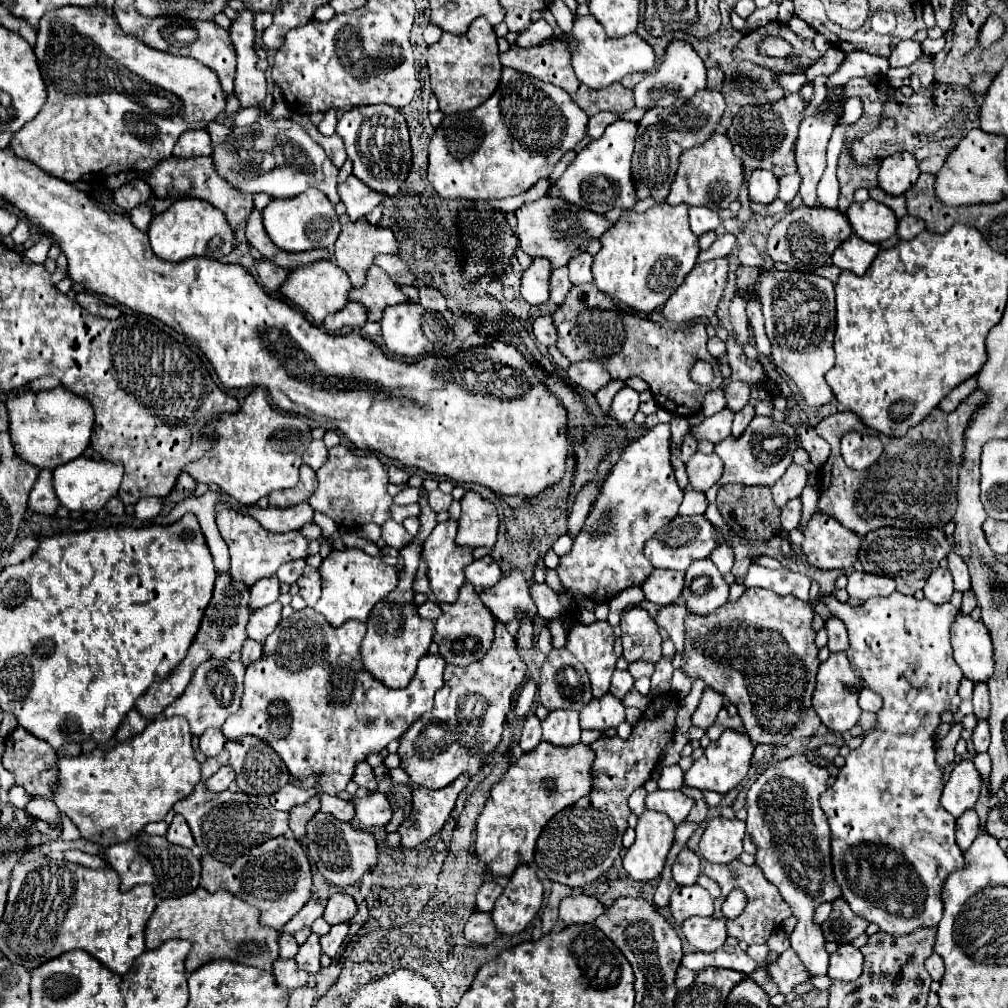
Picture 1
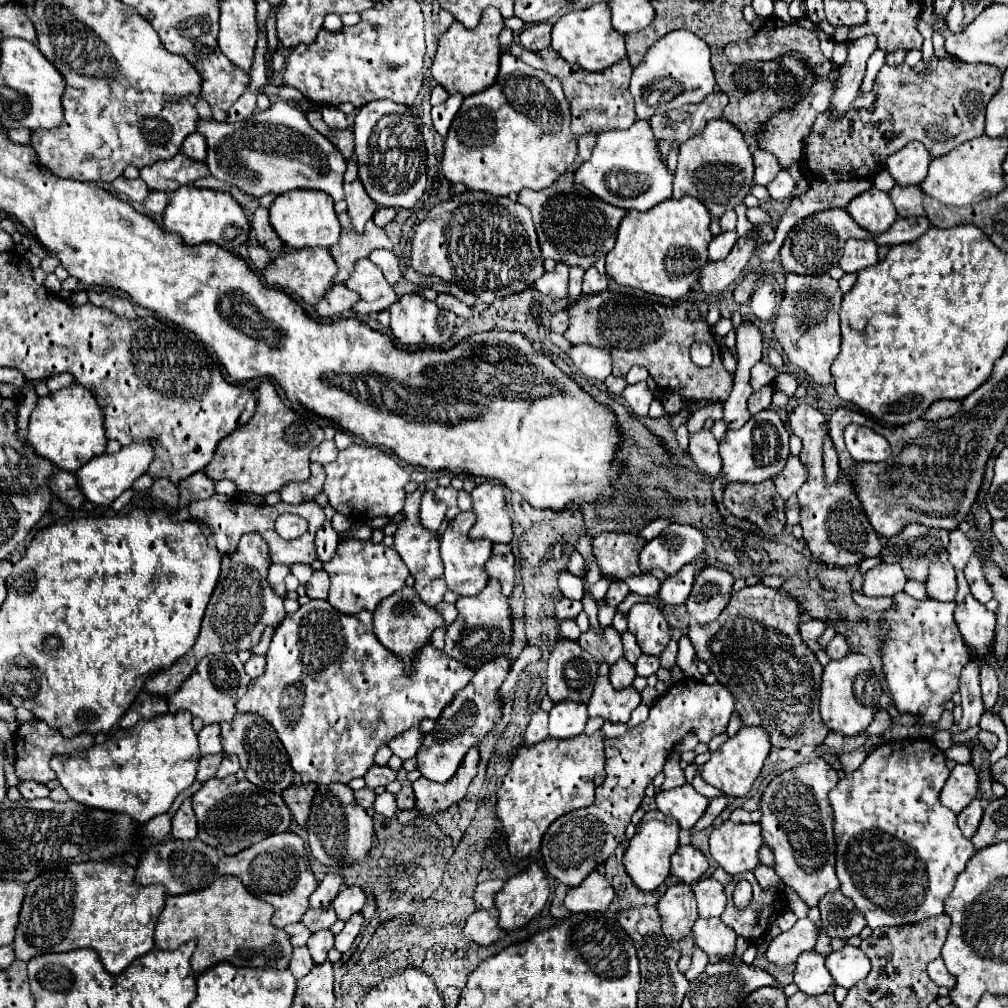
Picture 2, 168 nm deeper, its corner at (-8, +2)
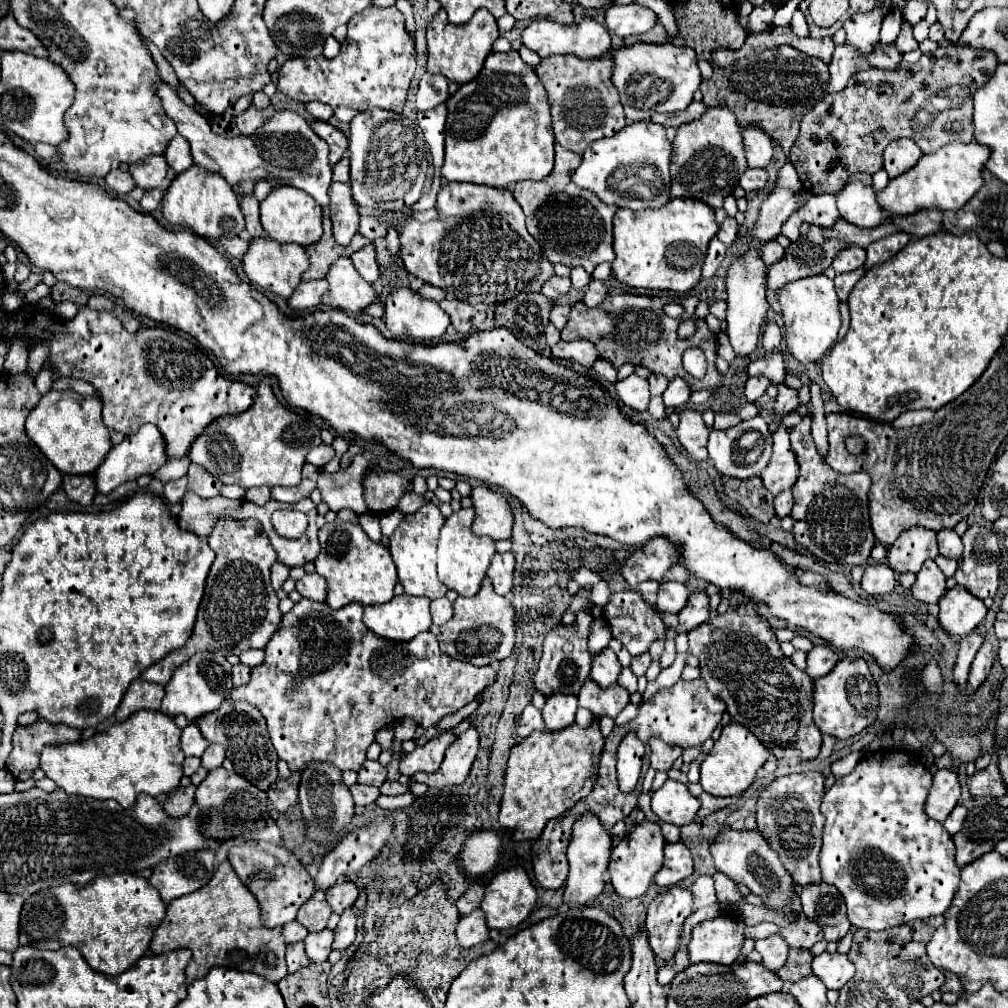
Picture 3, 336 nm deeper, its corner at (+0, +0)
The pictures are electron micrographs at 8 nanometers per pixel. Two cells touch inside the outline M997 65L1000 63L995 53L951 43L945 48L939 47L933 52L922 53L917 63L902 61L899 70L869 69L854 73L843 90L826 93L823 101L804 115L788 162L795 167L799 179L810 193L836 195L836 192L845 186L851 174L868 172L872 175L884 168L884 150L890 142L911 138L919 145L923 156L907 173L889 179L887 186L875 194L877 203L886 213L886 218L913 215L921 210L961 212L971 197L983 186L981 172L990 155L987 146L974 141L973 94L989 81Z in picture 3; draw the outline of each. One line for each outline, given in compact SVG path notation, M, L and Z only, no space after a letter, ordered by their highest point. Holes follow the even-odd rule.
M951 43L945 48L939 47L933 52L922 53L917 63L902 61L899 70L869 69L854 73L843 90L826 93L823 101L804 115L788 162L795 167L799 179L810 193L836 195L836 192L845 186L851 174L868 172L872 175L884 168L885 147L897 139L911 138L925 154L935 152L952 142L974 141L973 94L989 81L997 65L1000 63L995 53Z
M977 141L952 142L935 152L923 153L907 173L889 179L883 190L876 191L877 203L886 213L887 219L917 214L921 210L961 212L984 184L981 172L989 155L988 147L979 145Z

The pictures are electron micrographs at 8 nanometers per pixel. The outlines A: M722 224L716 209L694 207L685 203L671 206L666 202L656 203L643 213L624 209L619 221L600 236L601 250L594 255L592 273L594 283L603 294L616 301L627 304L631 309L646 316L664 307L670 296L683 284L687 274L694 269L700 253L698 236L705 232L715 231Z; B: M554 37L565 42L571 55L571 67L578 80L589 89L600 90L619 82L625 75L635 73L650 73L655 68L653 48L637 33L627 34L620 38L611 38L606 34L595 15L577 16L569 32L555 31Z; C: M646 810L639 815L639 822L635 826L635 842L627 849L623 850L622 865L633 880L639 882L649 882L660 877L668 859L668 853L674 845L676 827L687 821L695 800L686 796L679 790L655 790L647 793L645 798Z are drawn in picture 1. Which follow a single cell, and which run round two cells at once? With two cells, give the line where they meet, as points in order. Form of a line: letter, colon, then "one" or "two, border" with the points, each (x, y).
A: two, border (689, 206), (687, 210), (689, 226), (697, 237)
B: one
C: two, border (647, 809), (664, 813), (676, 826)

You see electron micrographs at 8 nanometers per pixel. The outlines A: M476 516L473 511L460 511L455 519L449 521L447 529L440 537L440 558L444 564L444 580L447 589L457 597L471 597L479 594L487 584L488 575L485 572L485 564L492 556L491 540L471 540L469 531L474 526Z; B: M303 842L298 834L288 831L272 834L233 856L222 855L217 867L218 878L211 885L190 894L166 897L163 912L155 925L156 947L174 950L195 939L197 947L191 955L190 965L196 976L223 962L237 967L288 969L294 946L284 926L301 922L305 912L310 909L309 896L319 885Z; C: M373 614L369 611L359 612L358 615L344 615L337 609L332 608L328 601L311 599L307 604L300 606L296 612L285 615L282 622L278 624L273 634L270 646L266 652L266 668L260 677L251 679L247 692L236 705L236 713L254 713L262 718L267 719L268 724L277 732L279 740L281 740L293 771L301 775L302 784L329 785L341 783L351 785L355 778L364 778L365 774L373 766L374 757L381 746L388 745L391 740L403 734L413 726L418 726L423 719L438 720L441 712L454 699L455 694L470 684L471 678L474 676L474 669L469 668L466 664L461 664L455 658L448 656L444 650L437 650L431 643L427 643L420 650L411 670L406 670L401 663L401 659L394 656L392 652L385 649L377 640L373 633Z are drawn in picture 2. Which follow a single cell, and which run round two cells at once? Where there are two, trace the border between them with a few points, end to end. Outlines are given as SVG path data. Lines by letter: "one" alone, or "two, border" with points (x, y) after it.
A: one
B: two, border (218, 877), (232, 875), (255, 896), (267, 901), (273, 909), (270, 921), (283, 929)
C: one

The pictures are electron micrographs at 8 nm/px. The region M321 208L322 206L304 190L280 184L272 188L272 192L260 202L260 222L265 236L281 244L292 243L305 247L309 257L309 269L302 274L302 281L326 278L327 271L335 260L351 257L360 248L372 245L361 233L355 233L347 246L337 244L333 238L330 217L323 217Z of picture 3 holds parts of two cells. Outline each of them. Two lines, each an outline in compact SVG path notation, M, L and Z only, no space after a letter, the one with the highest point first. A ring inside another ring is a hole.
M278 185L260 202L260 222L265 236L281 244L310 246L323 234L322 206L304 190L294 186Z
M322 217L323 234L318 242L313 242L305 247L309 257L309 269L302 274L302 281L318 280L326 278L331 264L342 257L351 257L354 252L364 246L372 245L372 242L361 233L355 233L351 243L347 246L337 244L333 238L332 223L330 217Z

